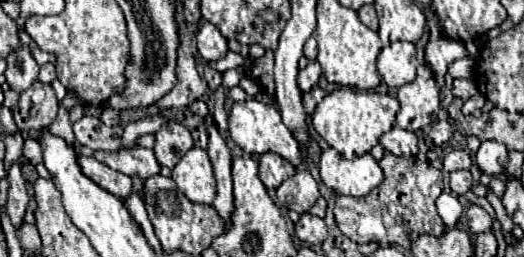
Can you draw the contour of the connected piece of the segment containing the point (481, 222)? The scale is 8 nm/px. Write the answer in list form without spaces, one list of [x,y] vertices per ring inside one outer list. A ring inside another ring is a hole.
[[[471,204],[465,214],[467,214],[467,220],[469,220],[469,228],[471,228],[471,232],[475,232],[475,234],[487,232],[487,230],[493,226],[493,220],[491,220],[491,216],[487,214],[487,210],[481,208],[481,206],[477,206],[477,204]]]

